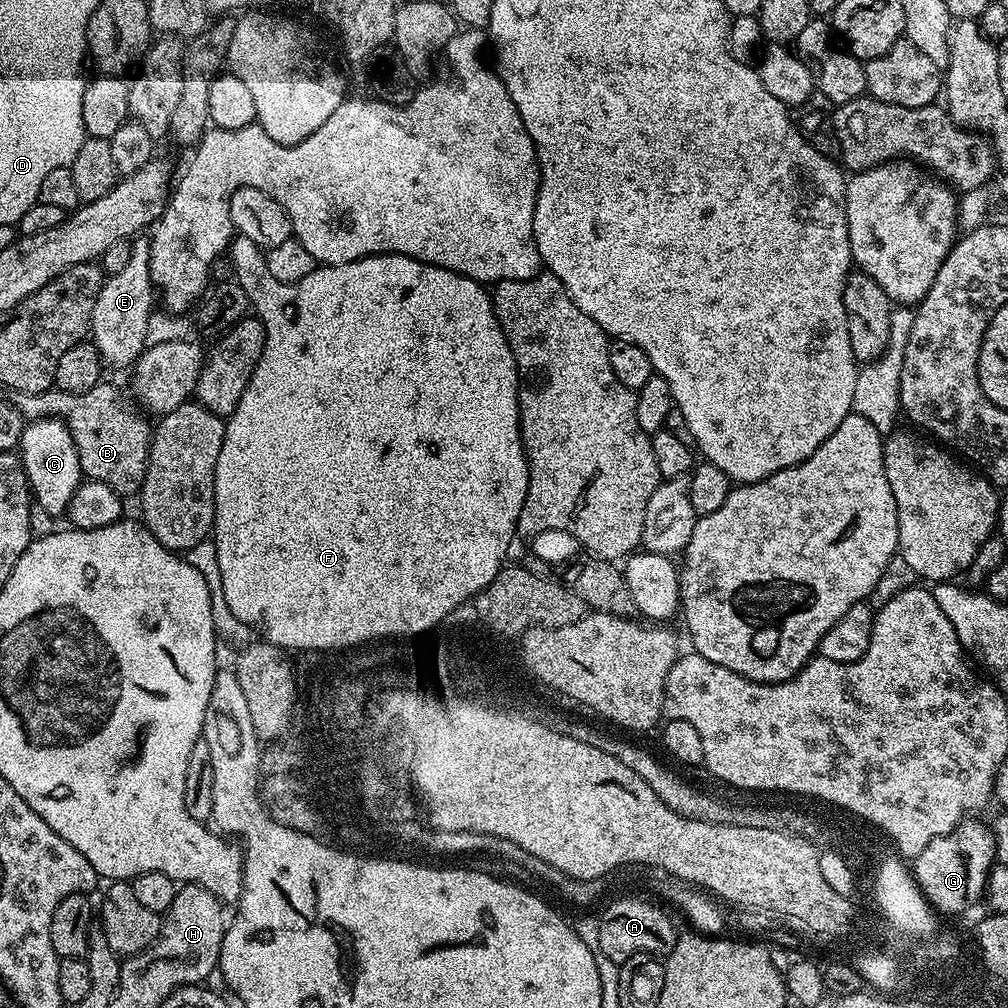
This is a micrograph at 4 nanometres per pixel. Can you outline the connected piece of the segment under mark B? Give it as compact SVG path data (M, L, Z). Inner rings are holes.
M101 382L82 394L59 390L18 392L11 397L11 402L25 421L49 418L64 421L78 450L80 471L87 479L106 482L124 498L131 492L139 493L148 465L153 425L147 415L124 401L123 394L114 385Z

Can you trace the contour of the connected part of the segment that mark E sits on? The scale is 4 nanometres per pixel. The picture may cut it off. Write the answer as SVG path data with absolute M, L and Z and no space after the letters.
M136 238L132 240L126 266L119 274L105 279L98 294L98 302L94 302L90 340L96 345L105 365L113 364L116 368L126 367L125 369L135 365L146 347L144 339L148 333L150 318L154 315L152 300L154 304L154 289L150 278L150 246L147 239Z

